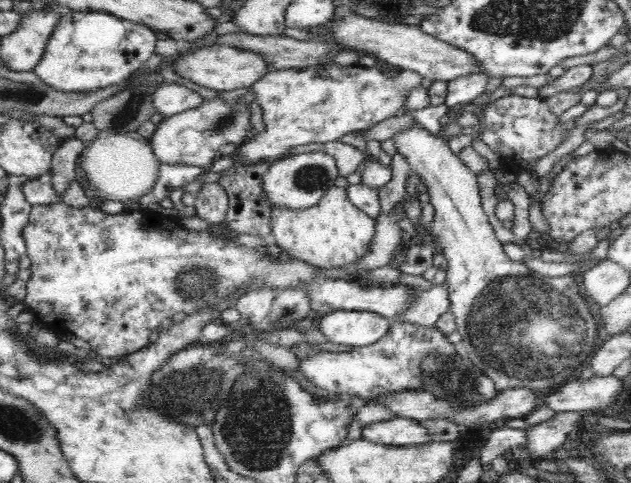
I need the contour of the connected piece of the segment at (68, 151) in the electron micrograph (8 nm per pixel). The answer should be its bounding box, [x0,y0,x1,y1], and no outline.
[50,137,86,194]

